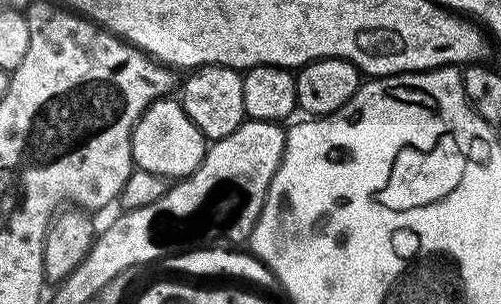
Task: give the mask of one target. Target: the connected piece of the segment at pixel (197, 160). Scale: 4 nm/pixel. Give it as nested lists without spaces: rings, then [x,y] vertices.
[[[161,98],[147,108],[132,131],[132,162],[136,168],[158,174],[175,182],[183,180],[202,162],[206,151],[204,136],[190,122],[186,110],[176,98]]]

